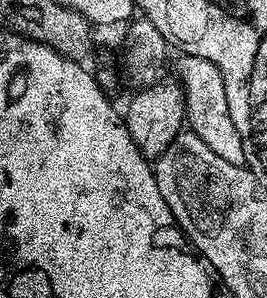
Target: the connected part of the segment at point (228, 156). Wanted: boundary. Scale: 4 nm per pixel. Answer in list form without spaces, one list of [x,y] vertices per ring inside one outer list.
[[[197,55],[179,56],[176,63],[175,78],[184,88],[186,100],[187,126],[206,146],[222,161],[230,161],[230,165],[245,166],[244,150],[242,149],[242,137],[238,137],[238,129],[234,129],[234,121],[230,121],[230,104],[226,101],[226,81],[222,81],[222,73],[218,73],[218,65],[214,61],[206,61],[206,57]]]

